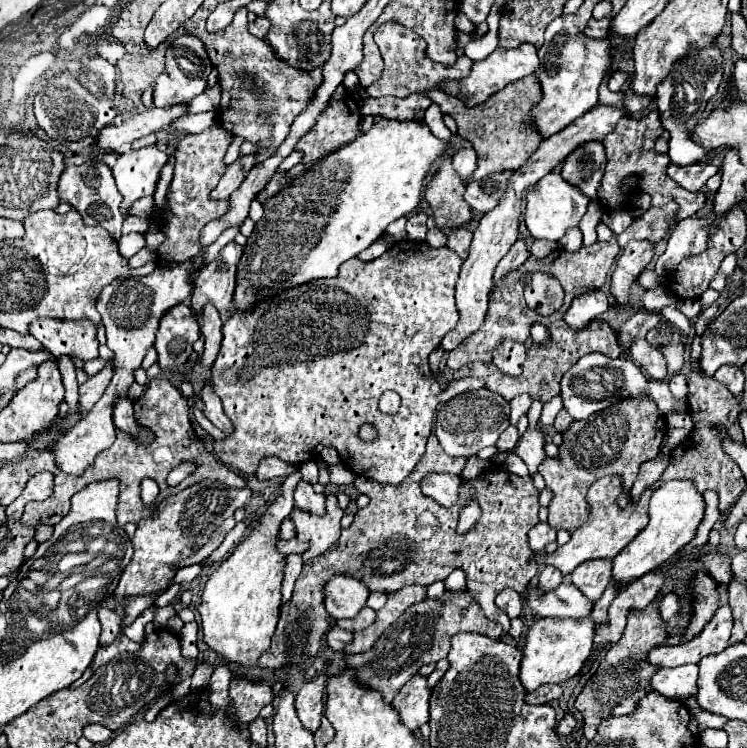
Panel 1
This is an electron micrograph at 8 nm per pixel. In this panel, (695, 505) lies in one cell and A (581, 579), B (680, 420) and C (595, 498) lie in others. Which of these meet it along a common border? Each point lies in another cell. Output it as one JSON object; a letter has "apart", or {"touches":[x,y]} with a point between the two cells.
{"A":{"touches":[611,569]},"B":"apart","C":{"touches":[643,528]}}

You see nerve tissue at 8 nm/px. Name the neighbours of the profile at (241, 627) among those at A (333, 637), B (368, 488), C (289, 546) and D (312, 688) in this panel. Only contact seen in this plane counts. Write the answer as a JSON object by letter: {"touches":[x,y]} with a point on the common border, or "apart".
{"A":"apart","B":{"touches":[272,635]},"C":{"touches":[279,550]},"D":"apart"}

